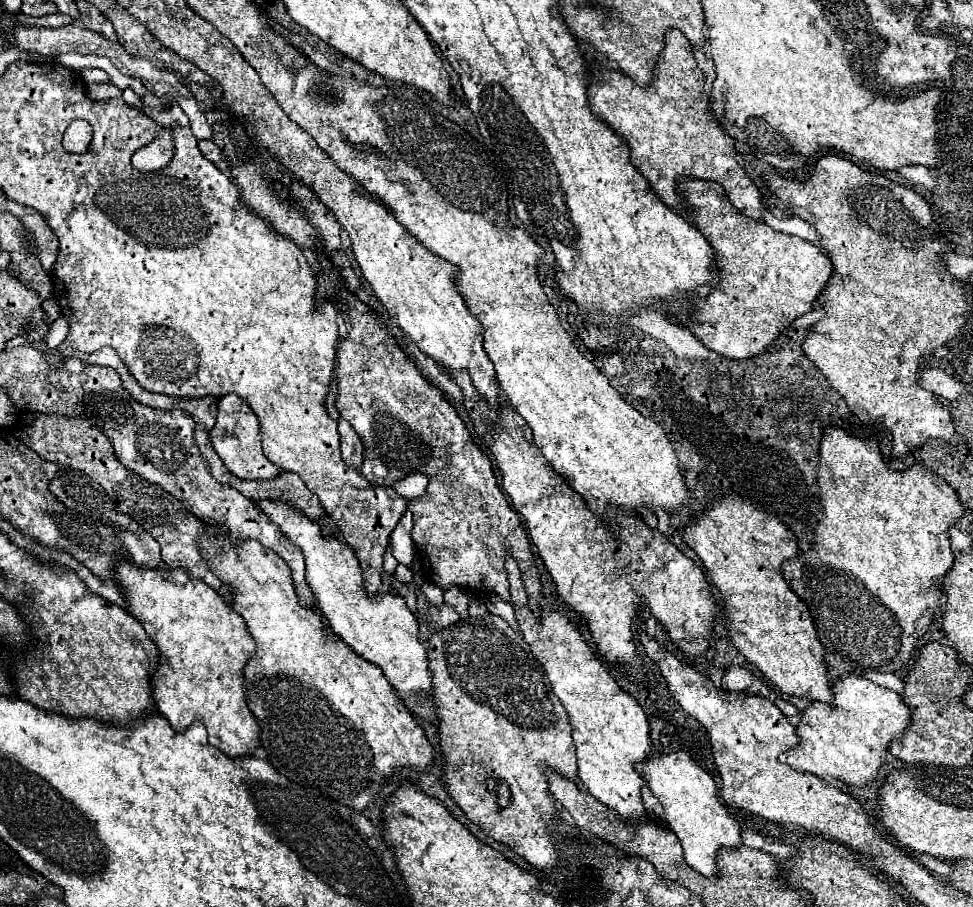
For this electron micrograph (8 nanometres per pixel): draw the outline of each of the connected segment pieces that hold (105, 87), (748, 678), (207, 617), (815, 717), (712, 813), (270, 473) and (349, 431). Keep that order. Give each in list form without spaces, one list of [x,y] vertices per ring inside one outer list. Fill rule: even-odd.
[[[89,84],[89,86],[87,86],[87,94],[89,94],[93,100],[118,98],[121,93],[122,91],[115,88],[113,84]]]
[[[729,666],[725,668],[723,674],[723,688],[731,692],[749,692],[749,694],[759,694],[769,698],[783,714],[799,714],[799,710],[791,702],[783,702],[781,696],[759,676],[755,676],[749,668],[745,666]]]
[[[127,560],[127,564],[119,564],[119,584],[123,584],[121,594],[127,602],[127,612],[143,624],[159,650],[159,666],[151,676],[151,696],[157,710],[169,720],[175,732],[185,732],[195,720],[201,720],[209,732],[211,746],[231,758],[251,754],[259,744],[259,726],[245,702],[243,666],[247,658],[251,658],[251,652],[255,652],[255,642],[251,640],[243,618],[231,614],[225,598],[199,578],[191,578],[185,568],[157,566],[151,570]]]
[[[845,674],[843,678],[839,678],[831,686],[831,692],[835,698],[833,704],[811,702],[801,712],[801,722],[799,726],[795,726],[799,744],[791,748],[791,752],[779,754],[779,760],[799,772],[811,772],[815,776],[829,774],[835,780],[855,784],[844,784],[842,791],[847,794],[848,790],[848,794],[859,802],[859,796],[869,796],[872,788],[863,784],[882,784],[883,779],[875,778],[885,762],[883,752],[887,752],[889,742],[899,738],[909,726],[909,708],[903,704],[897,692],[887,690],[857,674]]]
[[[685,750],[649,756],[635,768],[639,774],[643,774],[653,796],[661,802],[665,820],[681,842],[685,862],[703,876],[715,876],[717,850],[721,846],[741,846],[741,834],[737,820],[733,820],[733,816],[727,814],[725,808],[719,804],[713,778]]]
[[[227,394],[219,398],[217,402],[217,422],[211,430],[211,444],[215,452],[221,456],[223,464],[227,466],[229,472],[243,480],[267,480],[275,478],[279,474],[279,468],[265,458],[261,452],[261,436],[259,436],[259,422],[251,408],[237,396],[237,394]]]
[[[339,418],[339,434],[341,434],[341,456],[343,456],[343,462],[347,466],[359,470],[361,462],[363,462],[361,438],[353,430],[353,426],[343,418]]]

